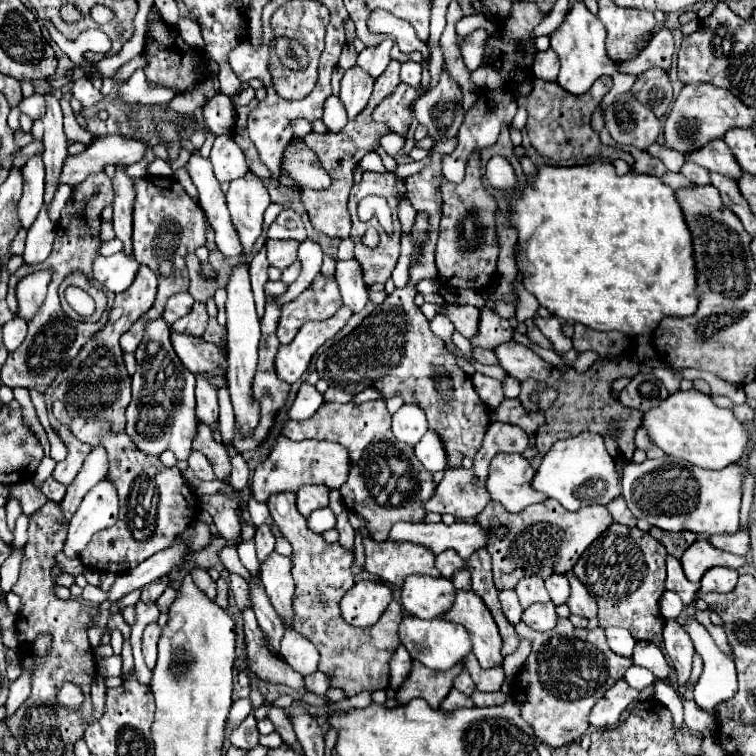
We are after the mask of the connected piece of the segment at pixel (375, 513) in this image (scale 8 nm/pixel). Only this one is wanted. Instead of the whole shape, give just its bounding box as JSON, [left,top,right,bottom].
[284,399,436,541]

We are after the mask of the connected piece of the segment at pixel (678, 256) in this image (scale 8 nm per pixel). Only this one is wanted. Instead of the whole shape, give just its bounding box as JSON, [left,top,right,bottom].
[510,161,698,335]

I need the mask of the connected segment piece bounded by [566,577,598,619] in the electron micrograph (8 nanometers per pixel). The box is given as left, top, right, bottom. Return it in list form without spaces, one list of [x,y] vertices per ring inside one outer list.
[[[570,577],[570,597],[568,597],[566,605],[570,607],[570,613],[582,615],[586,619],[592,619],[598,611],[596,601],[590,597],[586,587],[576,577]]]

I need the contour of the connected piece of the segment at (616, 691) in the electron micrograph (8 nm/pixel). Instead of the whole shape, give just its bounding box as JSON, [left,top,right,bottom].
[588,679,654,727]

